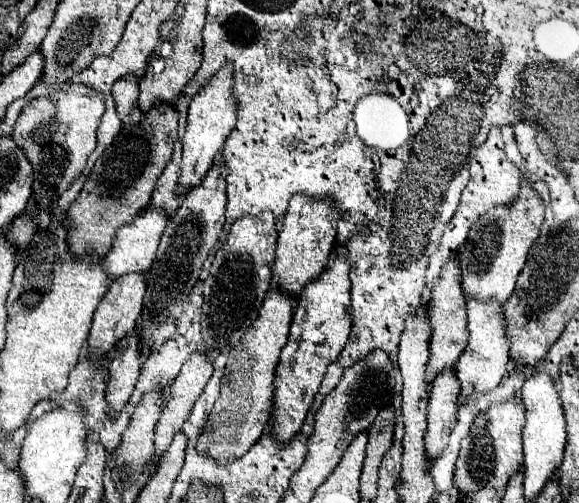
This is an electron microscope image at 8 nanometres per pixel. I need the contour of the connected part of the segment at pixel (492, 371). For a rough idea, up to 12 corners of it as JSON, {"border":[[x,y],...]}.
{"border":[[468,300],[456,364],[460,406],[506,374],[504,308]]}

